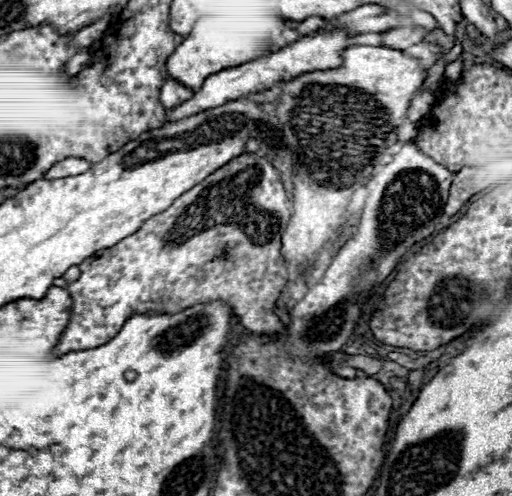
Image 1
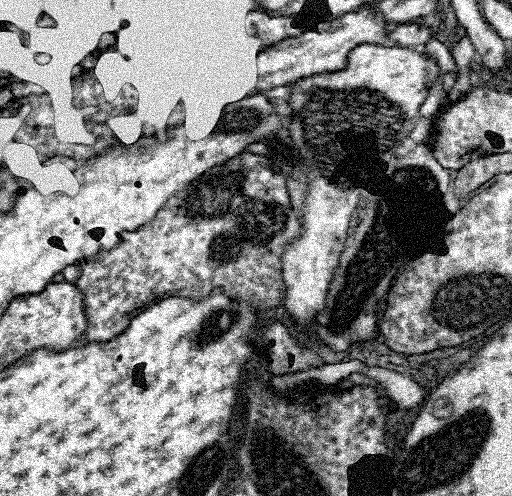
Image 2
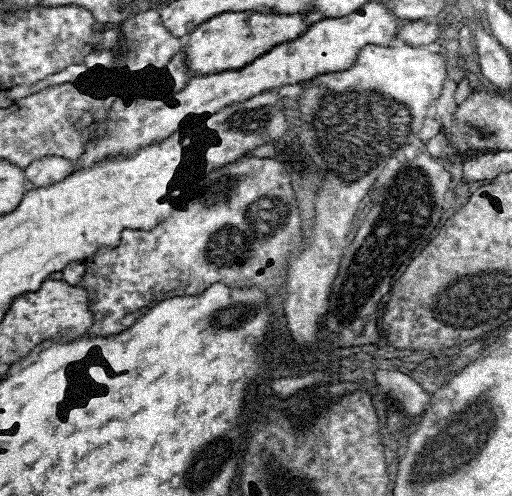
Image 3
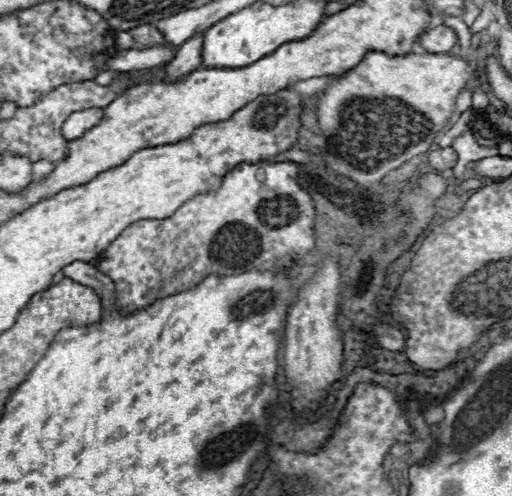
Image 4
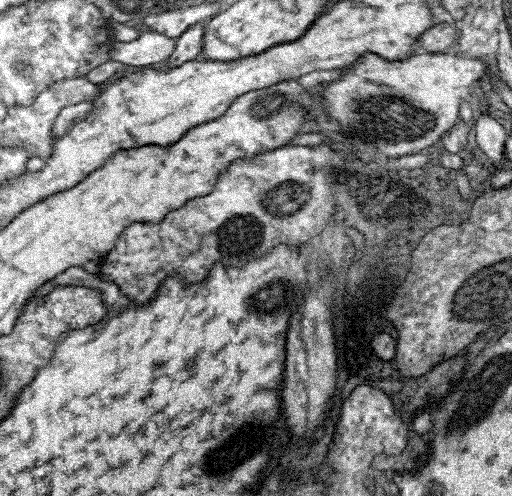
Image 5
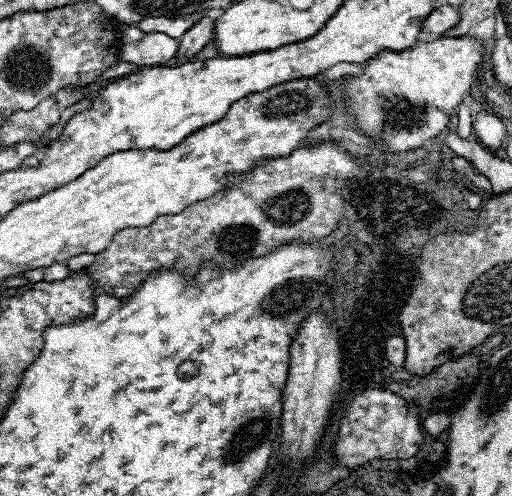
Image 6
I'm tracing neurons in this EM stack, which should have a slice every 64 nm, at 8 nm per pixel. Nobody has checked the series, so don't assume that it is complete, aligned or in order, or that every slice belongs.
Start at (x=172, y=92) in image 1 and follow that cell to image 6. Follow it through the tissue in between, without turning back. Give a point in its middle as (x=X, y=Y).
(x=197, y=37)

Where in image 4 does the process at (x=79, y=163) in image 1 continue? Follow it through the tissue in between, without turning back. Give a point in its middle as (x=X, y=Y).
(x=42, y=169)

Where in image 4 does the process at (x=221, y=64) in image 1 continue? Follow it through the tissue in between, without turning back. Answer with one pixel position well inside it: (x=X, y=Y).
(x=243, y=37)

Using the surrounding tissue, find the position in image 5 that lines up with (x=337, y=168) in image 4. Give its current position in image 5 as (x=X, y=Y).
(x=342, y=152)

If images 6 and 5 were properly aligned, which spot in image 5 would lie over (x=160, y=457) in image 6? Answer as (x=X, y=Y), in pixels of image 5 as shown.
(x=156, y=457)

